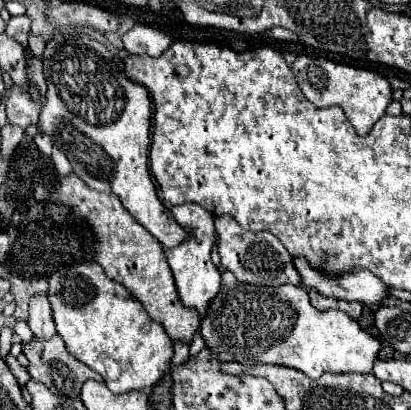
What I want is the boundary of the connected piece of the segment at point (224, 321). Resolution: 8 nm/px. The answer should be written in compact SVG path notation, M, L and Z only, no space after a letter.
M242 282L222 286L210 302L198 334L220 362L238 362L242 366L278 364L300 370L312 380L324 372L366 374L380 352L380 342L364 332L356 320L340 310L316 310L308 302L308 292L292 284L278 288Z

